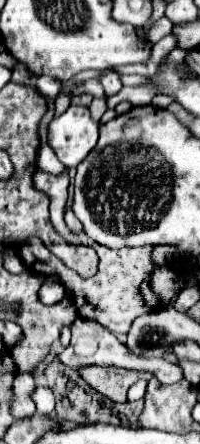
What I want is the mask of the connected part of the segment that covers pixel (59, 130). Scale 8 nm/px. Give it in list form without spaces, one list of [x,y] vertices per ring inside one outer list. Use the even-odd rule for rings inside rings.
[[[71,105],[61,117],[49,123],[49,145],[65,167],[77,167],[97,145],[99,121],[91,119],[87,107]]]

